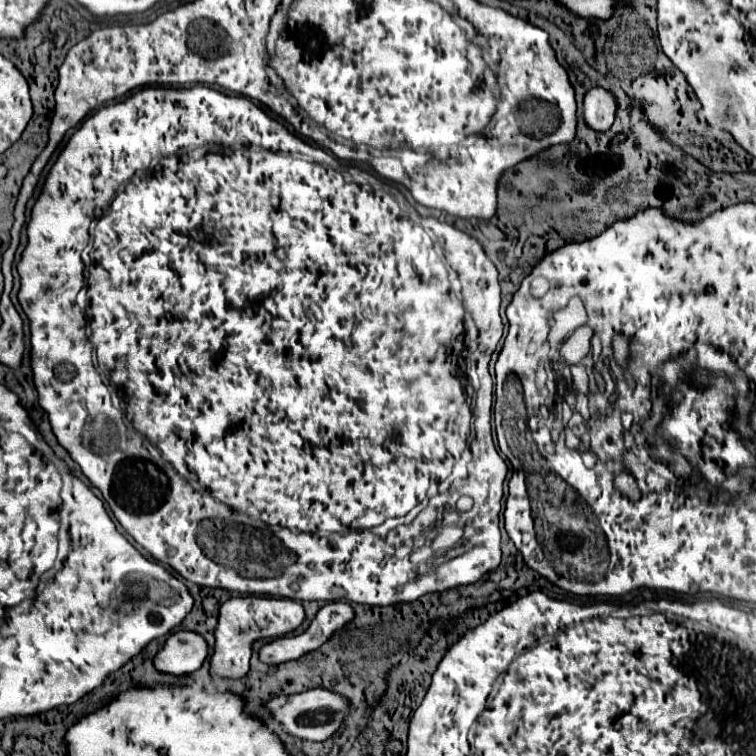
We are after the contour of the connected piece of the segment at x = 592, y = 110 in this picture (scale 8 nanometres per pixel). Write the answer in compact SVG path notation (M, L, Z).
M592 87L584 97L584 121L594 131L608 131L614 123L614 95L602 87Z

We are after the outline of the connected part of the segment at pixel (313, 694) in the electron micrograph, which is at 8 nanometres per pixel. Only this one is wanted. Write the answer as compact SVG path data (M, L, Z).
M310 689L298 695L280 695L274 697L266 703L268 711L272 713L272 717L282 725L282 729L298 739L310 739L310 741L324 741L330 735L334 735L338 731L338 727L342 725L344 713L348 711L350 703L346 697L336 695L332 691L326 689Z

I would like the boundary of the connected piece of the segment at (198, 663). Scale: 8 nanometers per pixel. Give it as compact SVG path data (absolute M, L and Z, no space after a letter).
M178 631L172 633L164 647L154 657L154 667L160 673L186 677L198 671L206 659L206 641L198 633Z

